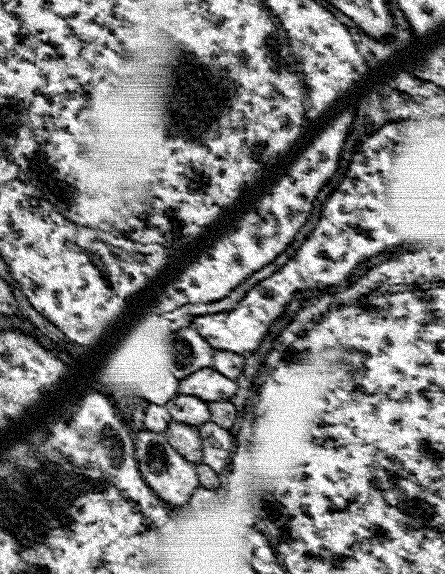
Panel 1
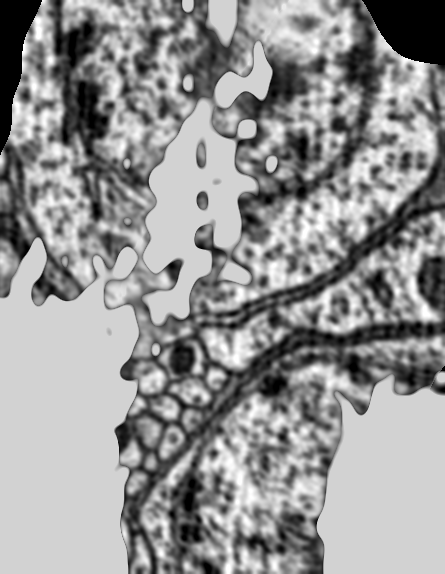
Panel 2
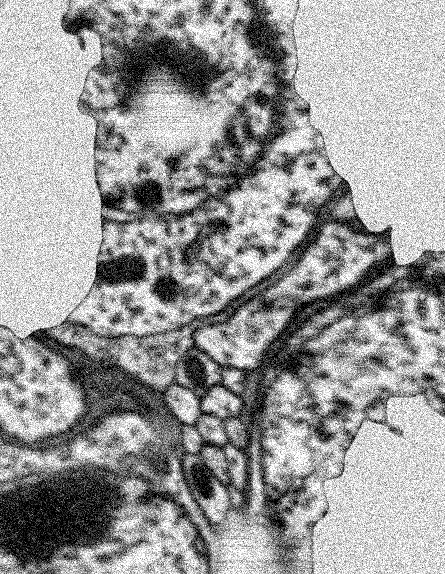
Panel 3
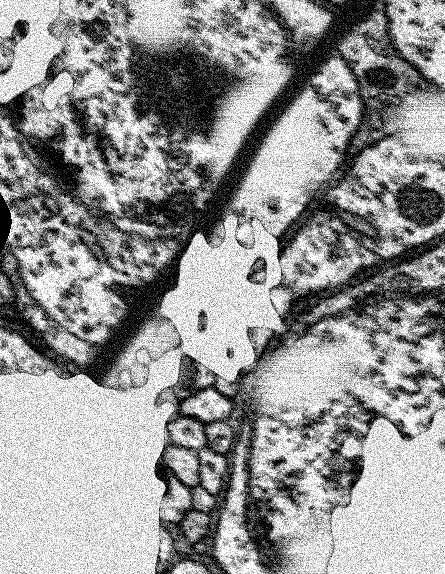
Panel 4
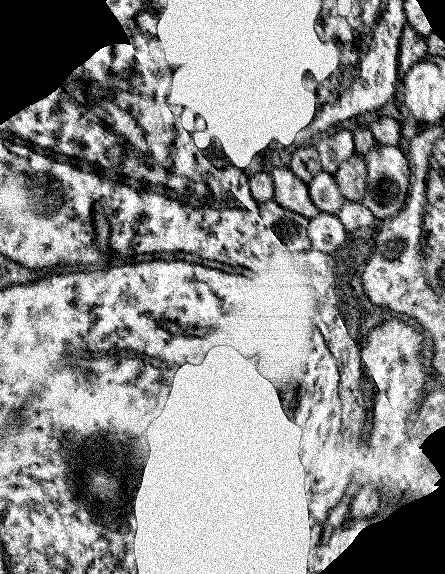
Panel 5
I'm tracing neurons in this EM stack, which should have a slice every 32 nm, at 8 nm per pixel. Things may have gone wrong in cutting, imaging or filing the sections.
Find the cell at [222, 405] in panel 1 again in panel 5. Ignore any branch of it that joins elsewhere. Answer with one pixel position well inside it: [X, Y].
[304, 162]

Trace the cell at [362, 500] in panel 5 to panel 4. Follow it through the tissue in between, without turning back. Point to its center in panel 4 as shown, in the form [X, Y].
[0, 291]

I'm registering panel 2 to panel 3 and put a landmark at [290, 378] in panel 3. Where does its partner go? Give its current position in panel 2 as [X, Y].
[263, 398]

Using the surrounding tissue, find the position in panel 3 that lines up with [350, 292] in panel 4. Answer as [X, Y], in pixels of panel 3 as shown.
[367, 291]

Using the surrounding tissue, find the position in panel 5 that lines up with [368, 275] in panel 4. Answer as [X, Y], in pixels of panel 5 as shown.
[134, 182]

